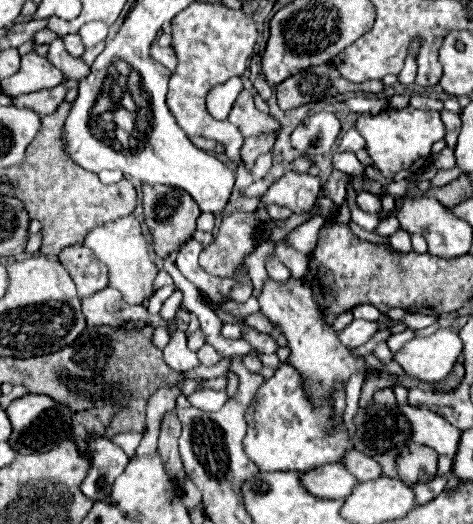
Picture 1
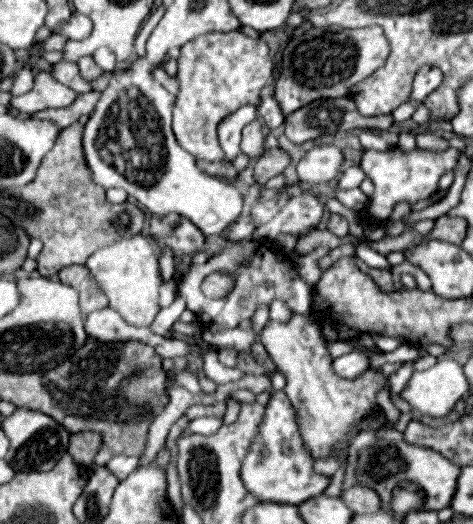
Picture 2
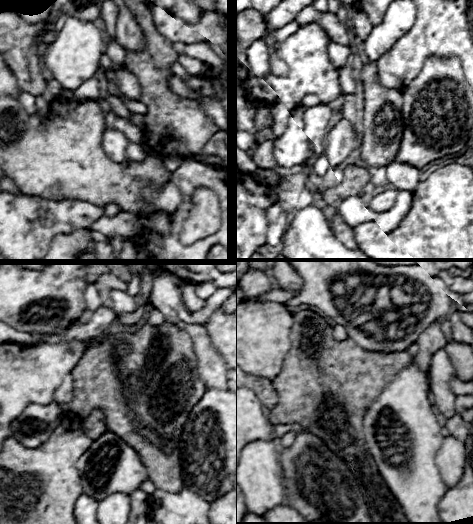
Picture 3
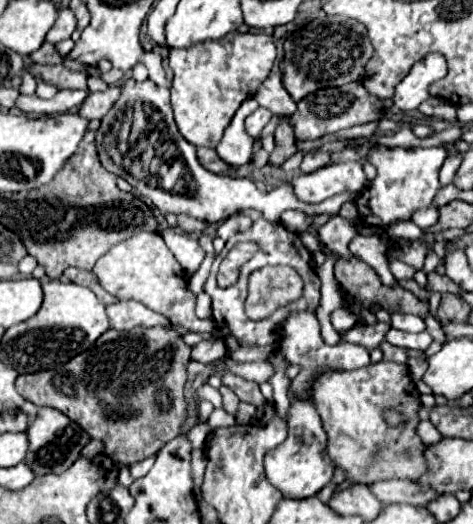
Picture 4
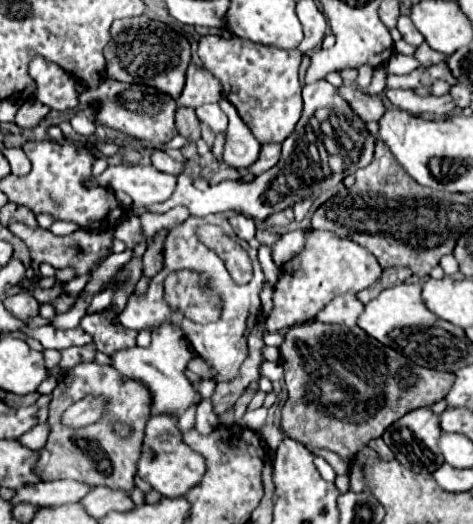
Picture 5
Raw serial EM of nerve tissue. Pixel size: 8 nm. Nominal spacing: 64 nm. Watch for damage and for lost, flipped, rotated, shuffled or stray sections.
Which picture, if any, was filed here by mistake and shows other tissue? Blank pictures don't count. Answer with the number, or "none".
none

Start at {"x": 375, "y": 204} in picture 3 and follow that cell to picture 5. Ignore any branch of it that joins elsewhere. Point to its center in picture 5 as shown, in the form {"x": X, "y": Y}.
{"x": 210, "y": 114}

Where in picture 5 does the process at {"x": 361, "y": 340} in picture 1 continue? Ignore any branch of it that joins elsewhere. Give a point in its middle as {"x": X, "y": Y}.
{"x": 161, "y": 366}

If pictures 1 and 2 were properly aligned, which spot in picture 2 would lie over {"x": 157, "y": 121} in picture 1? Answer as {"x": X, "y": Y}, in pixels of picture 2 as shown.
{"x": 164, "y": 146}

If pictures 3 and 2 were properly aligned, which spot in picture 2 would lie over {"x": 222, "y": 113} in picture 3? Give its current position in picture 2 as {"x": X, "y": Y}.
{"x": 353, "y": 252}

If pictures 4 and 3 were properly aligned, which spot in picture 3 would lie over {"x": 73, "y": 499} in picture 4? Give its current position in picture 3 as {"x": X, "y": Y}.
{"x": 50, "y": 459}

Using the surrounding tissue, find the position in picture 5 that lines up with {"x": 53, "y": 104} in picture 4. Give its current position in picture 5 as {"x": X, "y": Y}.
{"x": 419, "y": 104}

